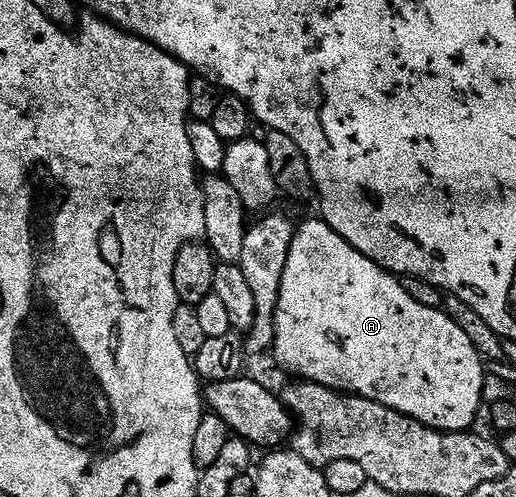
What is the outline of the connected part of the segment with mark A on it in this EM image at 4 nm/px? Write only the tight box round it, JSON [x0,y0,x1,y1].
[272,220,488,434]

